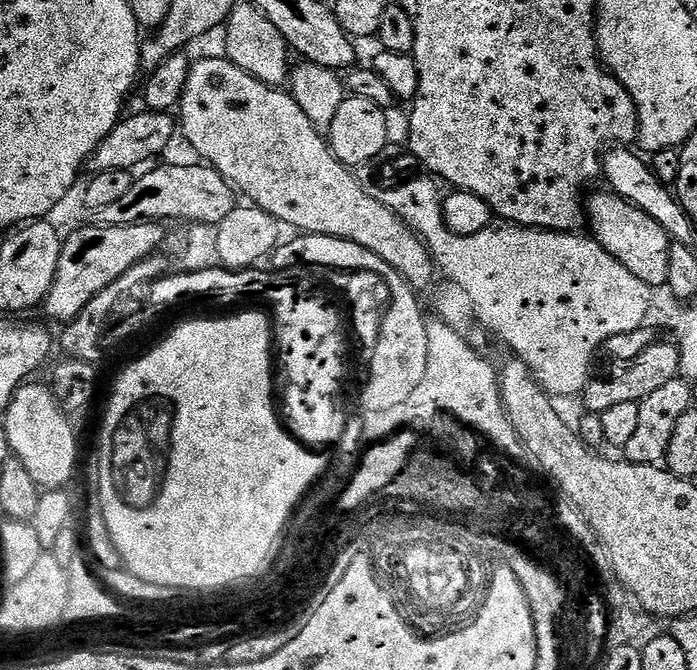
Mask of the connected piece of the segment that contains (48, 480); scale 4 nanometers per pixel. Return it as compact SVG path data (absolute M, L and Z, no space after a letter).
M25 382L17 388L12 396L12 401L8 411L3 413L2 431L8 439L8 447L11 455L20 461L20 465L25 472L30 474L30 478L41 489L63 489L64 484L72 480L72 475L76 472L76 432L72 429L69 413L60 409L60 404L56 401L56 396L52 393L51 387L47 383L32 384Z

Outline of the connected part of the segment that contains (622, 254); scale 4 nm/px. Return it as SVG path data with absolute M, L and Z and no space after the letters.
M611 190L596 192L592 197L589 195L586 200L586 224L592 227L591 239L610 253L634 278L642 278L648 287L653 290L663 289L668 282L668 245L670 237L650 214L638 210L630 202L626 202Z

